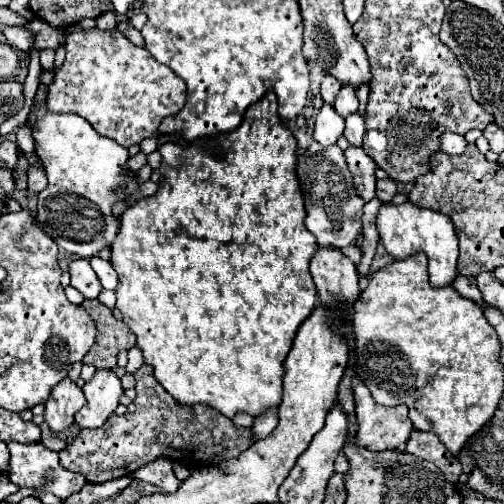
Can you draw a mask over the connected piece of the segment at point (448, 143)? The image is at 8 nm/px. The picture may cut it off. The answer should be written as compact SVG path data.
M445 132L445 134L443 134L441 150L447 152L447 154L461 154L461 152L465 152L467 144L469 144L469 142L465 140L465 136L455 134L455 132Z

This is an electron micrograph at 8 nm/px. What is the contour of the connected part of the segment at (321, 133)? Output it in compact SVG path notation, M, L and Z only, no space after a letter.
M323 104L317 118L315 118L315 140L323 146L329 146L337 142L337 138L343 134L343 118L337 114L337 110L331 104Z

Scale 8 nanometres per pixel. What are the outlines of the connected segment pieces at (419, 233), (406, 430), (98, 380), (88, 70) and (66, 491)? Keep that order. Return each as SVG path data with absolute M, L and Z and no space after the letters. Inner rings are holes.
M385 204L377 216L377 230L385 250L397 260L405 260L415 256L417 252L425 252L429 258L429 278L433 288L451 286L457 278L457 234L447 216L429 208L417 208L415 204L393 206Z
M359 384L353 388L353 398L355 398L355 410L357 410L357 434L353 436L355 446L367 448L371 452L383 452L389 448L399 448L405 444L411 436L413 424L407 416L407 406L381 406L371 398L371 392L365 384Z
M97 370L83 386L87 404L77 412L75 424L79 428L99 428L115 412L123 396L121 380L113 370Z
M79 22L67 28L67 58L49 86L49 112L75 112L95 130L129 148L157 132L161 120L185 104L185 84L171 68L157 62L147 48L131 44L119 30L85 30Z
M7 442L9 452L11 452L11 460L9 460L9 476L11 482L17 484L19 488L29 488L35 494L33 496L41 496L41 494L55 494L59 498L69 498L71 494L79 492L83 488L83 484L87 482L79 472L71 472L65 470L59 464L59 454L47 450L45 446L41 446L41 442L35 444L21 444L21 442Z

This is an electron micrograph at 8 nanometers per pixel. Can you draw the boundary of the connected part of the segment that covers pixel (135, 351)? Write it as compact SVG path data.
M131 348L131 350L129 350L129 364L127 364L125 370L127 370L129 374L135 374L141 366L143 366L143 356L141 356L139 348Z

